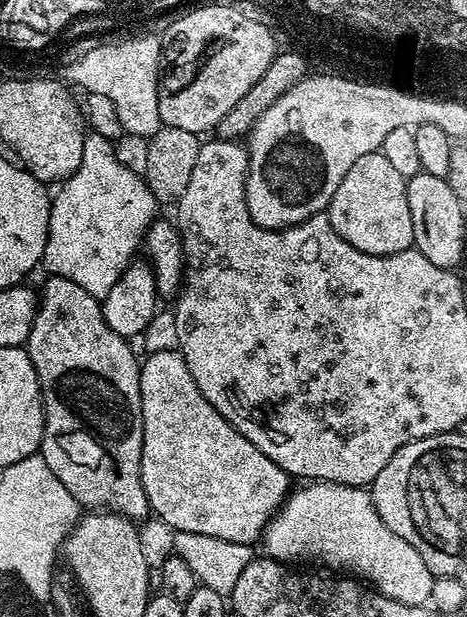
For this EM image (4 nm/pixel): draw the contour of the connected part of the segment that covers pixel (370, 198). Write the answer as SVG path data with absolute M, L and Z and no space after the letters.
M382 153L366 155L353 164L353 169L341 177L341 185L337 185L325 214L335 232L361 253L396 255L412 250L415 242L407 184Z

